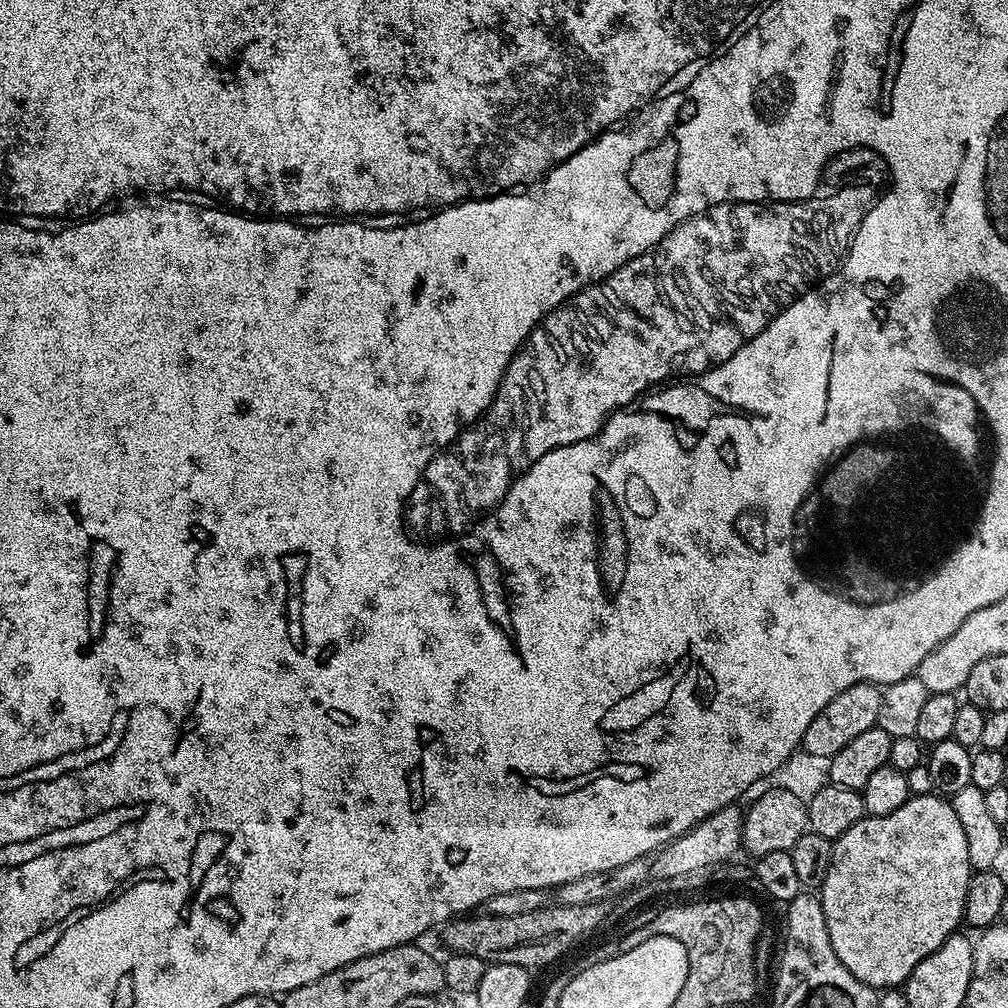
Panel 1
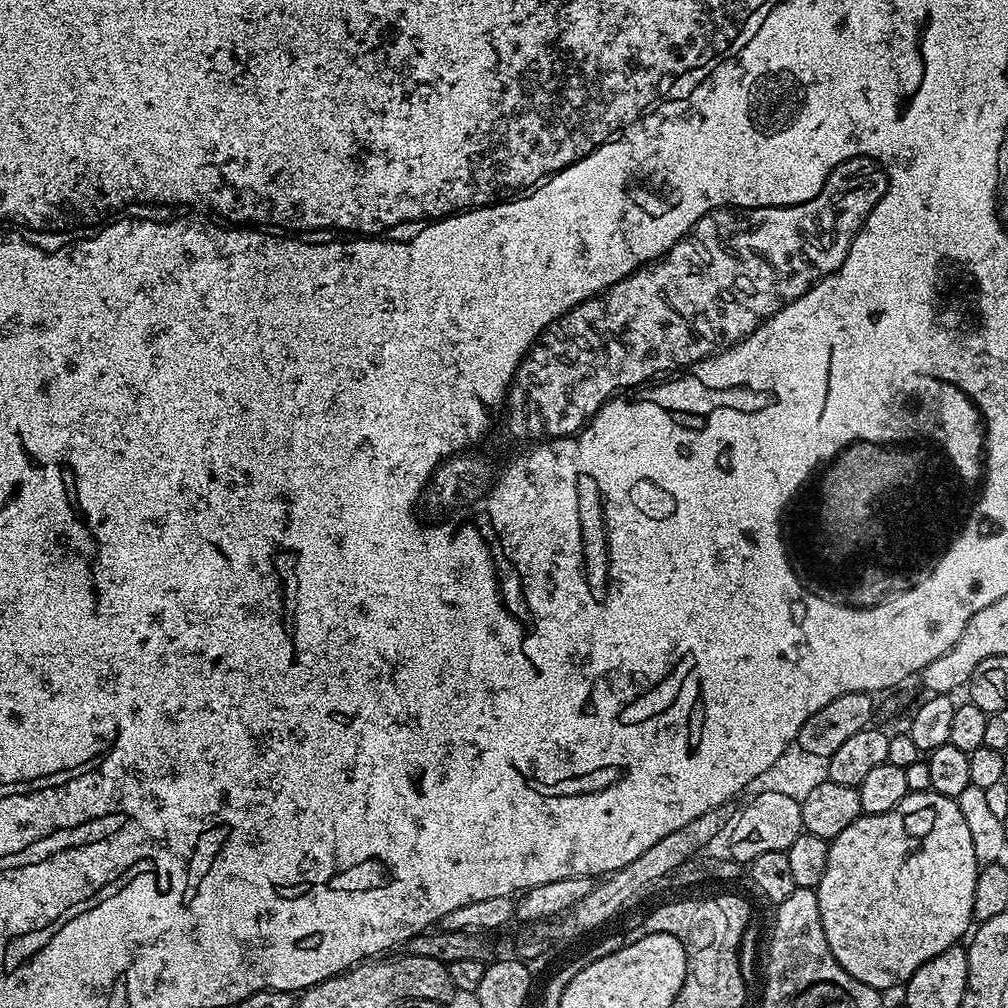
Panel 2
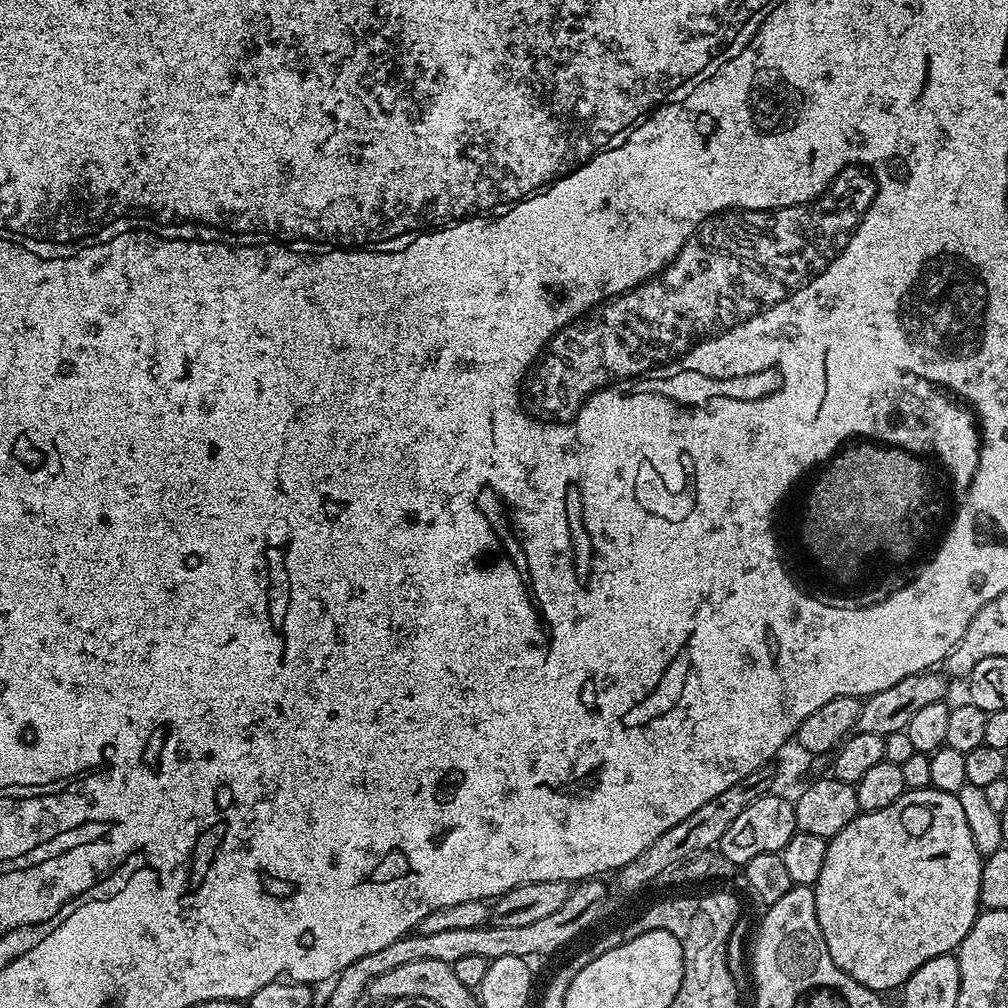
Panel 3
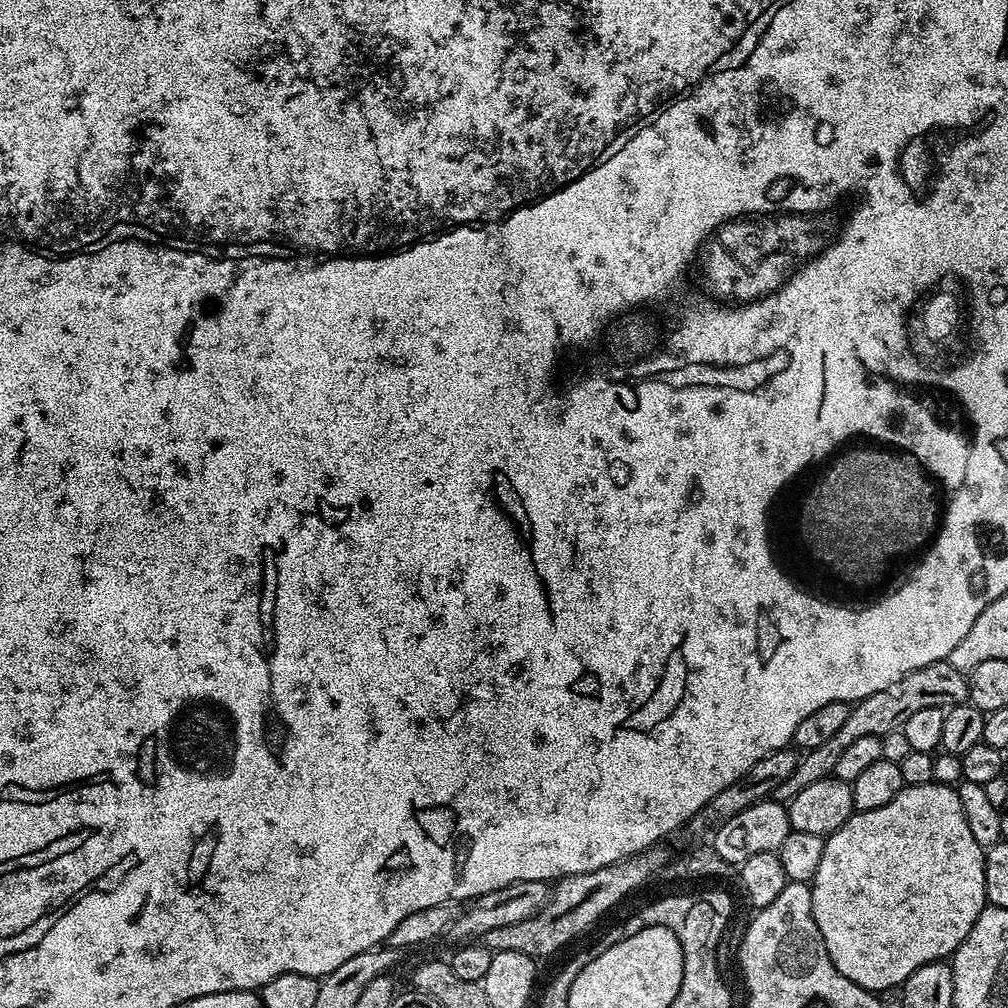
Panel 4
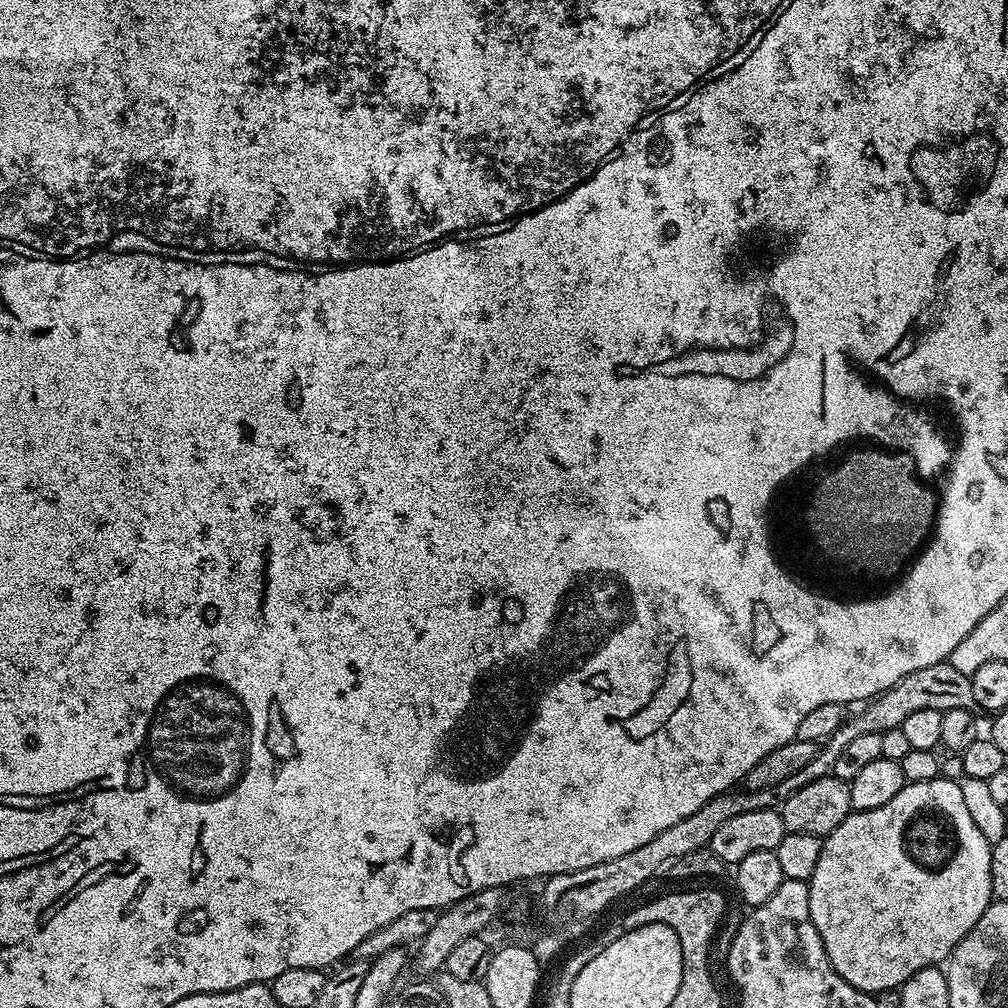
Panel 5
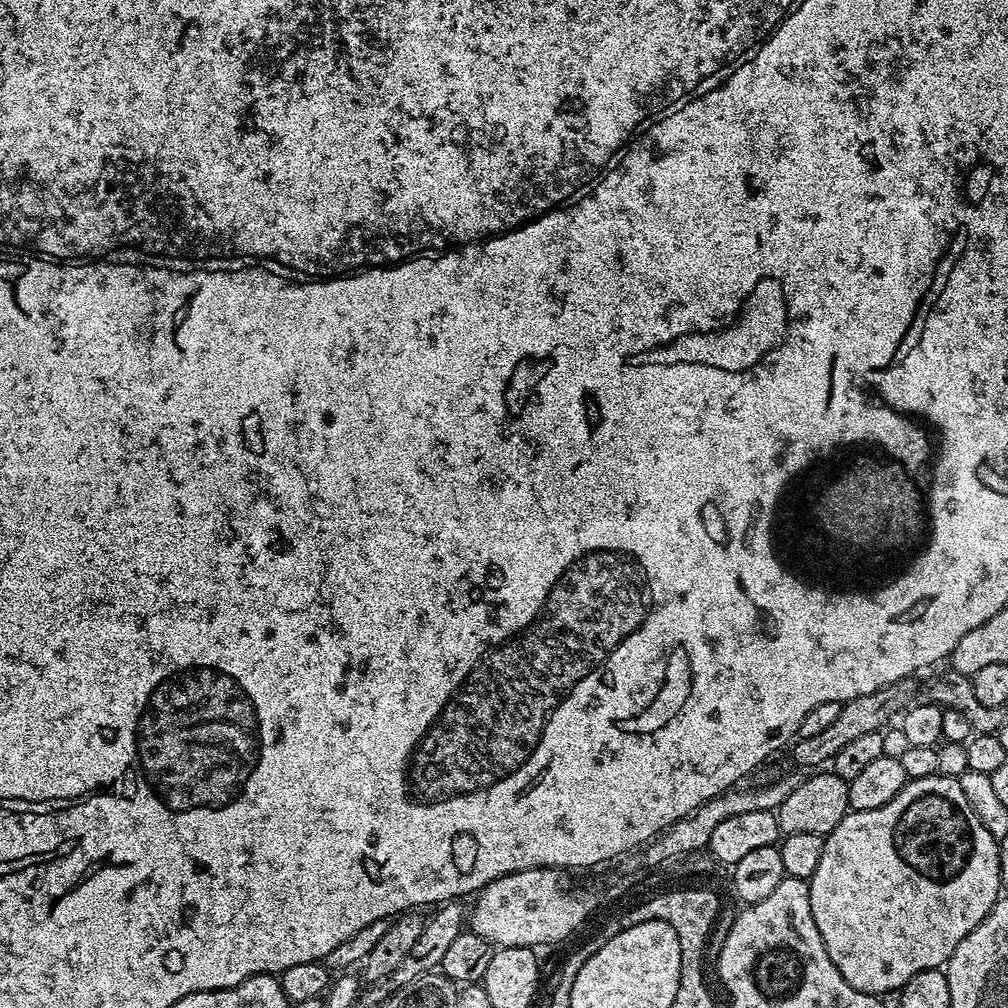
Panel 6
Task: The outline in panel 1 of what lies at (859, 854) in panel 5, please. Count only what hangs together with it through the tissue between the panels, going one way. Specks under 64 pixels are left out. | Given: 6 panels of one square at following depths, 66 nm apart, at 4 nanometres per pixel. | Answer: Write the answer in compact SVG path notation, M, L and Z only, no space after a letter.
M943 795L912 796L902 806L898 806L898 810L894 810L894 814L889 816L865 815L863 820L850 826L850 830L846 830L846 834L842 834L834 841L830 870L824 879L824 887L818 892L820 904L824 907L826 914L826 930L830 934L834 954L838 954L842 966L846 966L846 970L850 970L850 974L854 974L854 978L858 978L864 984L869 984L871 988L892 990L903 985L910 973L918 966L918 962L922 962L922 958L934 954L934 950L938 950L938 946L942 946L942 942L946 942L946 938L953 936L959 929L956 927L961 927L966 906L966 890L973 871L970 866L970 854L966 854L966 833L962 831L962 826L958 823L958 814L954 814L951 803Z

